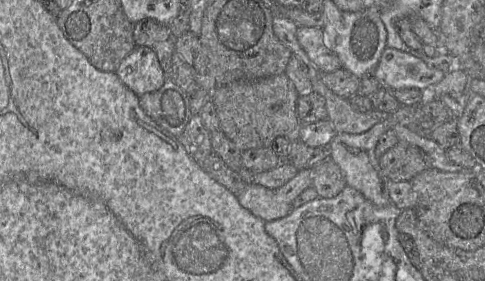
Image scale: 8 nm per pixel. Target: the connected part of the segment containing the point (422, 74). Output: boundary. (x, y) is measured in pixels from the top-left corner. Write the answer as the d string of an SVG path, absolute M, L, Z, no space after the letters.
M388 47L383 51L373 73L381 87L390 90L428 89L439 83L446 74L442 70L430 68L412 54Z

